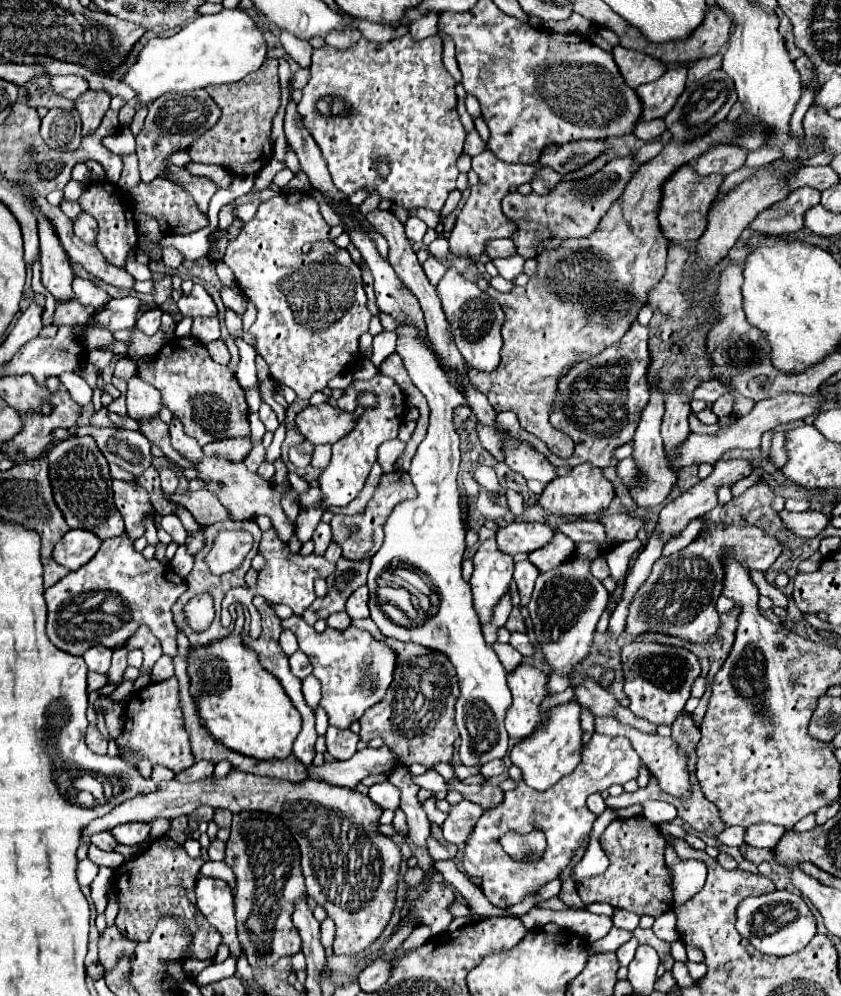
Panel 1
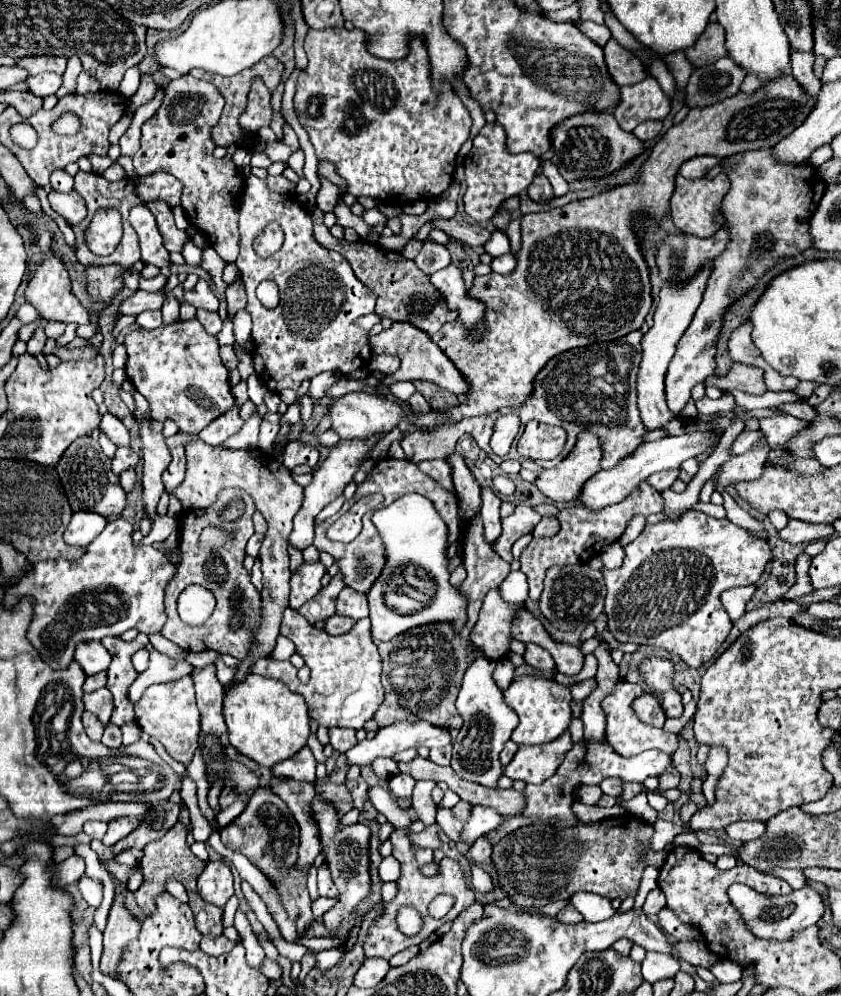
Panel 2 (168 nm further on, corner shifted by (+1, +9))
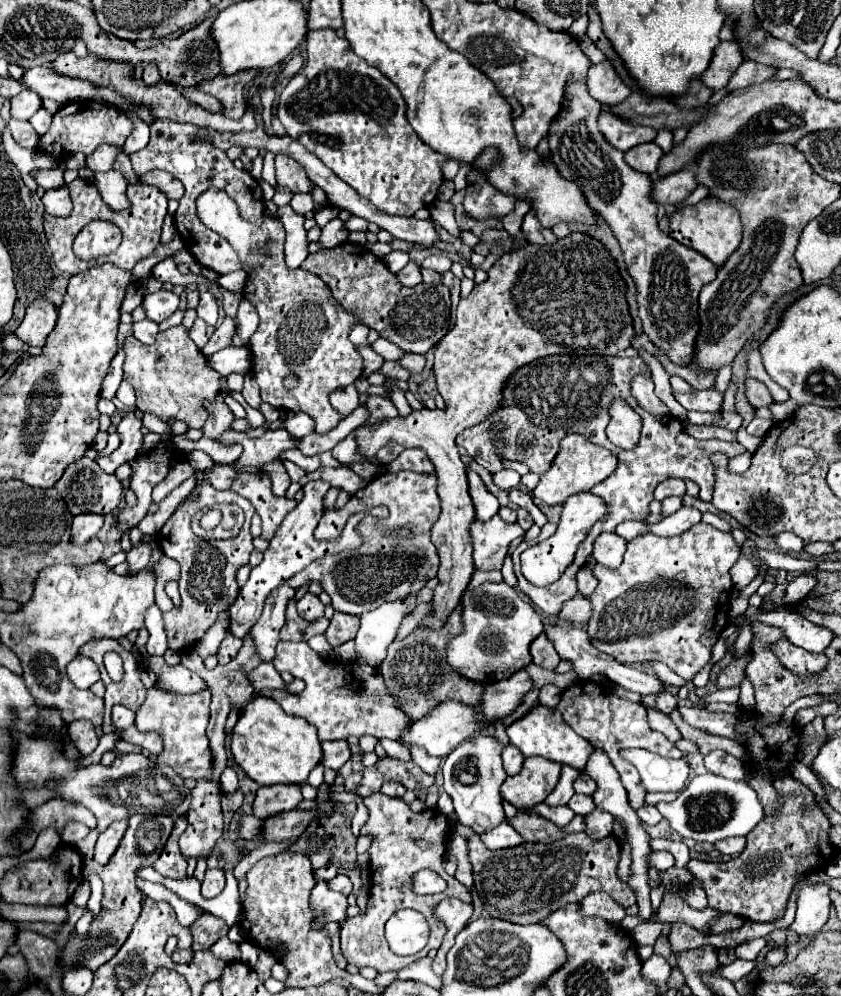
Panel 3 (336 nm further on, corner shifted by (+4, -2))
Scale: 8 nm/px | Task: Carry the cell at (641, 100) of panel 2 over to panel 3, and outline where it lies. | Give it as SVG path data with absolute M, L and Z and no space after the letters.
M602 112L598 116L598 128L602 132L602 136L606 136L606 140L626 152L638 144L644 144L644 142L652 142L656 138L656 130L654 128L646 128L646 126L632 126L624 120L618 120L618 116L610 114L610 112Z

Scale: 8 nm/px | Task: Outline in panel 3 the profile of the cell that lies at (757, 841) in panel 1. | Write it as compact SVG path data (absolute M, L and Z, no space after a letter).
M740 836L740 838L726 838L722 842L716 842L714 848L720 852L720 854L726 854L726 856L736 856L738 852L742 852L746 848L746 840Z

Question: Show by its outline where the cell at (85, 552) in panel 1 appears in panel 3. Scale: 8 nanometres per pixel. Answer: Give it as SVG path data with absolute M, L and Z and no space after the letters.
M94 514L74 516L74 522L72 522L72 542L76 546L86 544L92 536L98 534L102 524L104 524L104 516L94 516Z

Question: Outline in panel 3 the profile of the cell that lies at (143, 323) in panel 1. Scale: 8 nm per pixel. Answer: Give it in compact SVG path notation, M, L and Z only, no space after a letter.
M142 320L142 322L134 322L134 336L142 342L142 344L154 344L158 334L158 324L152 320Z

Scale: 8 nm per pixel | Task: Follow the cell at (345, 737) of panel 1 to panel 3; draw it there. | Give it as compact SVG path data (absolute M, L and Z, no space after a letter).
M334 740L334 742L324 742L322 744L322 750L324 750L324 760L322 764L326 768L332 768L332 770L340 770L342 764L346 760L350 760L350 748L348 748L348 742L346 740Z

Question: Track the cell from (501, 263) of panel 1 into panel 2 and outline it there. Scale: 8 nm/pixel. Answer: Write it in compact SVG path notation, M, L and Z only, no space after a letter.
M493 231L493 237L485 243L485 251L491 257L501 257L505 253L511 253L511 245L509 245L509 237L503 231Z

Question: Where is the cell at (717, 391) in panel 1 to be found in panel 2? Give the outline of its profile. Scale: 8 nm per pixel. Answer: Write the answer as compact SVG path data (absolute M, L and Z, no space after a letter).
M733 363L729 373L725 377L707 377L705 385L713 385L721 391L731 391L731 389L739 389L739 391L745 391L745 393L753 393L753 395L763 395L767 389L765 389L765 383L763 383L763 373L761 369L757 367L747 367L747 365L741 365L741 363Z

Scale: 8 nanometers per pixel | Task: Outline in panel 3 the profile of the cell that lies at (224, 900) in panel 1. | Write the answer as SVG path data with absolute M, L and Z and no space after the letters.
M208 868L206 878L202 882L202 896L216 898L224 890L224 872L220 868Z

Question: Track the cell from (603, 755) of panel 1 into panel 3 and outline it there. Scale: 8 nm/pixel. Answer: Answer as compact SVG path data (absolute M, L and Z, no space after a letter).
M624 749L621 756L634 764L648 792L678 792L684 788L690 766L686 760L662 758L644 749Z

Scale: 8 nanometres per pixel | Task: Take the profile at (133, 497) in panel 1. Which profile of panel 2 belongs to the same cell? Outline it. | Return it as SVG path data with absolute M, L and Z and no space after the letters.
M119 447L117 449L117 455L113 457L111 461L111 469L115 475L121 475L123 471L127 469L135 469L139 463L139 455L133 451L133 449L125 449L125 447Z

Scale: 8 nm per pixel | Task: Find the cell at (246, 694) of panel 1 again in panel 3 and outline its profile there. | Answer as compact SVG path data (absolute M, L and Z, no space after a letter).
M256 698L246 704L232 734L232 756L248 778L260 786L306 784L308 774L322 762L316 728L298 716L286 714L272 698Z

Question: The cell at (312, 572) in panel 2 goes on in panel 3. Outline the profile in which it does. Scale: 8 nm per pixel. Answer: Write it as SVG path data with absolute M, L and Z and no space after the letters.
M306 594L302 600L298 600L298 614L304 620L314 622L314 620L318 620L318 618L324 616L324 604L318 600L318 596Z

